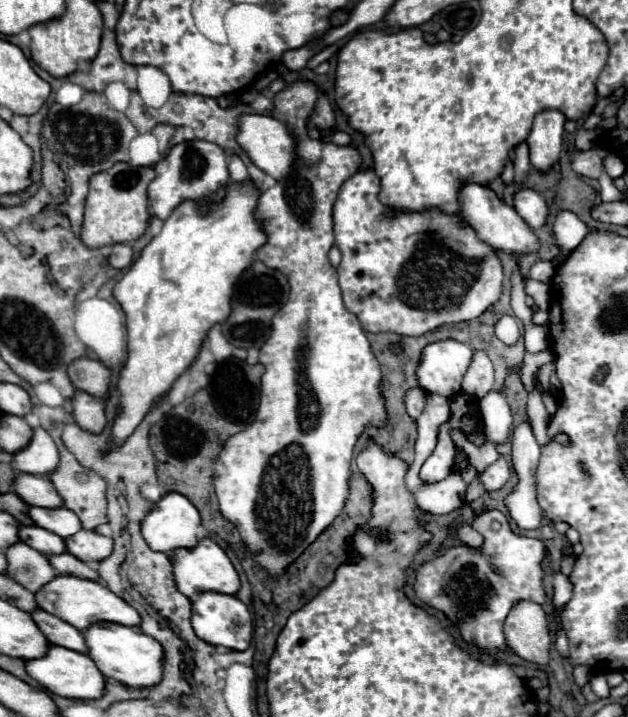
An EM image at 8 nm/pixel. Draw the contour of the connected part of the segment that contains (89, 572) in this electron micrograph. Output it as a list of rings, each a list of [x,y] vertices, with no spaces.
[[[63,552],[63,554],[57,554],[57,556],[49,556],[49,562],[63,576],[77,576],[77,578],[87,578],[87,580],[99,580],[99,574],[97,574],[95,566],[75,558],[69,552]]]

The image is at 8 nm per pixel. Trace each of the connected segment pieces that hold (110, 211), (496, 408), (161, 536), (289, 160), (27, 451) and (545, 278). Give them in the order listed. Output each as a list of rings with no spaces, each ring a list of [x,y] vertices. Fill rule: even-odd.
[[[117,162],[111,170],[95,174],[89,182],[89,196],[85,202],[85,220],[81,230],[81,240],[85,246],[101,248],[107,244],[129,244],[143,236],[149,226],[147,186],[153,178],[153,168],[135,168],[127,162]]]
[[[489,392],[479,400],[481,420],[485,424],[485,436],[493,444],[503,444],[509,440],[513,430],[513,414],[507,398],[499,392]]]
[[[169,492],[147,514],[147,518],[143,520],[141,532],[151,550],[169,554],[177,548],[195,548],[199,542],[199,536],[197,536],[199,526],[201,526],[201,516],[199,516],[197,508],[185,496],[181,496],[177,492]]]
[[[257,114],[241,116],[237,142],[249,154],[249,158],[253,160],[255,166],[261,168],[265,174],[273,176],[275,180],[283,180],[283,178],[287,178],[287,174],[291,174],[293,164],[297,160],[295,138],[291,138],[291,134],[283,122],[279,122],[271,116],[257,116]]]
[[[35,428],[31,442],[13,454],[11,466],[15,472],[47,476],[59,466],[59,450],[43,428]]]
[[[537,262],[531,266],[531,272],[529,272],[529,278],[531,280],[539,280],[539,282],[551,282],[555,274],[555,268],[551,262]]]

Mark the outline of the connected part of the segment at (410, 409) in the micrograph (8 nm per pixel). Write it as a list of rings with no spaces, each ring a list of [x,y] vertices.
[[[409,388],[403,396],[403,402],[405,402],[405,408],[407,408],[407,414],[417,420],[419,414],[423,412],[425,408],[425,402],[427,402],[427,392],[423,388]]]

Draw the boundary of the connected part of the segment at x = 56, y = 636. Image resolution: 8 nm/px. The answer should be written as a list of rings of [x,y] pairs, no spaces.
[[[35,610],[31,616],[51,644],[63,646],[63,648],[69,648],[69,650],[75,650],[75,652],[81,652],[81,654],[89,652],[81,630],[73,628],[71,624],[63,622],[61,618],[57,618],[57,616],[53,616],[45,610]]]

